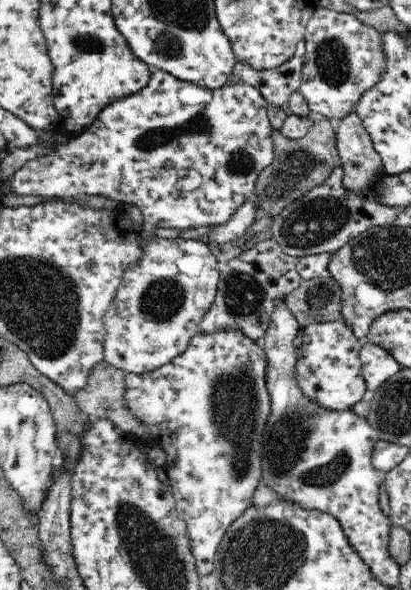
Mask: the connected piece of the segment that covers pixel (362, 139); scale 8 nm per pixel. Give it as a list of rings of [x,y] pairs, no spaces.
[[[355,111],[341,119],[337,130],[336,146],[342,161],[343,188],[357,194],[377,179],[383,169],[382,159]]]

